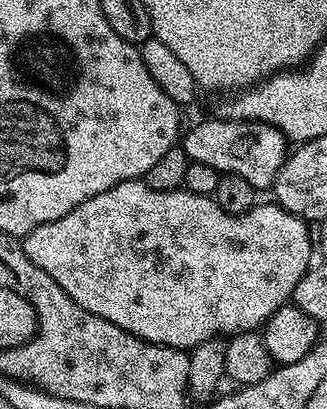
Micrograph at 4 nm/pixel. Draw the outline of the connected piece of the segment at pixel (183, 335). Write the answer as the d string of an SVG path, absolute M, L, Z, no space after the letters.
M141 179L125 180L104 190L104 194L96 194L92 198L88 198L88 202L80 202L80 206L76 206L68 214L64 214L64 218L56 218L52 222L44 222L40 226L36 226L27 236L21 237L20 243L24 254L28 254L28 258L32 262L36 262L36 266L40 266L40 270L44 270L44 274L50 274L60 286L60 290L64 290L64 294L68 294L68 298L72 298L72 302L84 306L84 310L120 326L120 330L128 330L133 336L140 337L141 340L147 340L153 344L163 344L169 348L189 350L200 342L208 342L215 338L231 338L240 332L253 332L261 329L266 319L272 314L276 314L276 310L291 303L296 290L296 282L300 282L300 278L304 278L307 268L311 267L311 225L302 217L284 210L276 202L269 203L255 203L254 207L249 208L244 214L233 216L220 210L220 206L211 197L192 194L182 188L171 192L161 192L152 190Z

